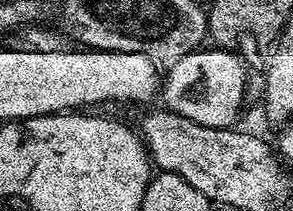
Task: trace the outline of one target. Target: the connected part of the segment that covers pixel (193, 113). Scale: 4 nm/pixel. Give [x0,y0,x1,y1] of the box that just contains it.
[162,48,244,130]

